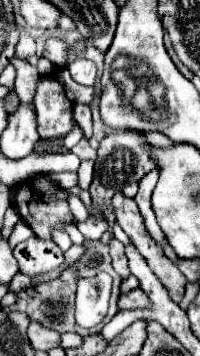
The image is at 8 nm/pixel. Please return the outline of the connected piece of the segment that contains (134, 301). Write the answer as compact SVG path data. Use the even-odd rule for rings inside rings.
M135 288L135 290L131 290L127 296L121 296L121 298L119 298L119 308L121 308L121 310L151 308L151 300L149 300L149 296L147 296L141 288Z

